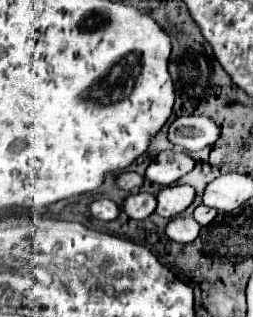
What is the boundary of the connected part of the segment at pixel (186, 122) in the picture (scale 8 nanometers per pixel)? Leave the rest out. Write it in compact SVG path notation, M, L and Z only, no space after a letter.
M202 115L194 117L178 117L170 129L168 139L184 151L200 151L208 145L214 145L220 137L220 127Z

